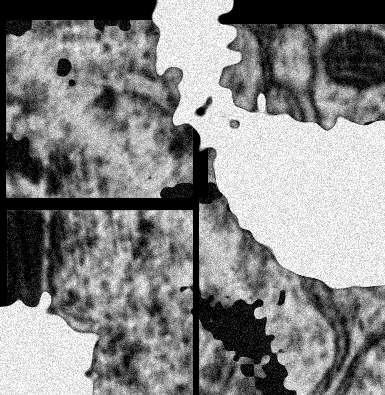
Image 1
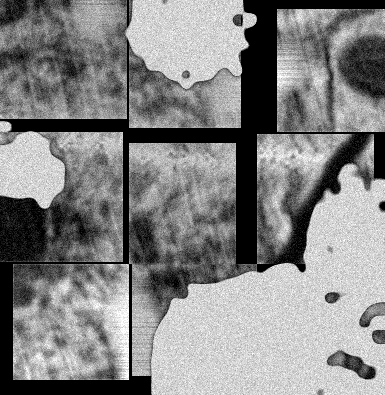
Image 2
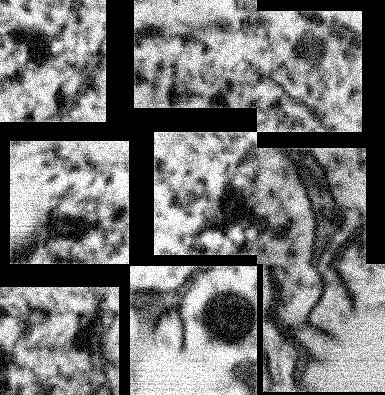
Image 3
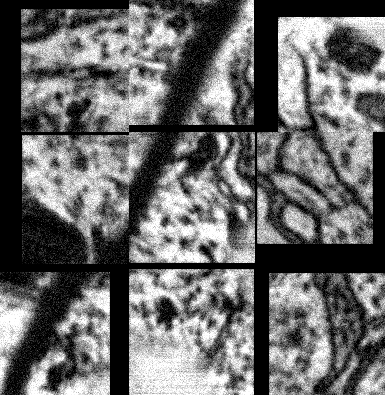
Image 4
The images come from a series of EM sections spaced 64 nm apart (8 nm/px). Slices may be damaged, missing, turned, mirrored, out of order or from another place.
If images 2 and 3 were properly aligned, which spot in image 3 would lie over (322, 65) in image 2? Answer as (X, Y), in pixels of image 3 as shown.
(174, 312)

